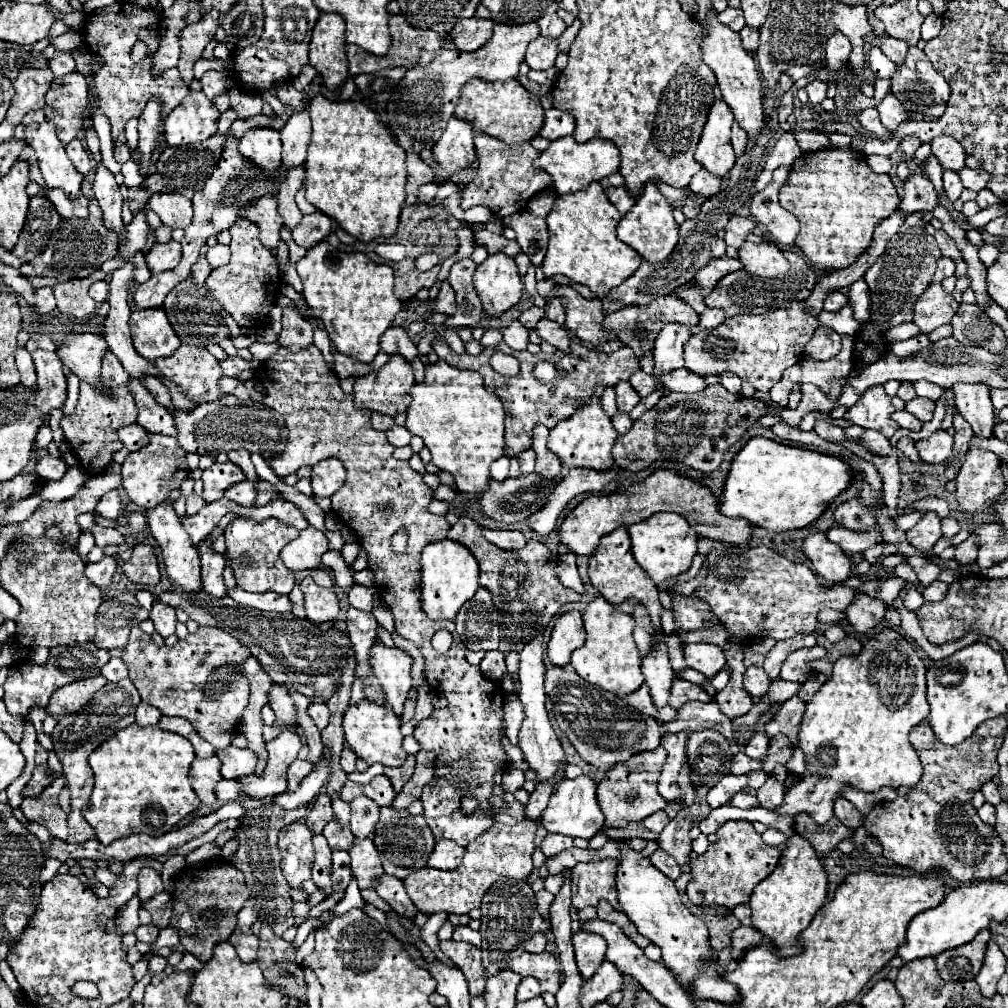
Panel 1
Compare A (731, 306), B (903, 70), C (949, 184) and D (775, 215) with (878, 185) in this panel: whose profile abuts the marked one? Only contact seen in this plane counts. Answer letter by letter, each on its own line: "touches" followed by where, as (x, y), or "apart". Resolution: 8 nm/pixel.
A: touches (810, 262)
B: apart
C: apart
D: touches (788, 210)

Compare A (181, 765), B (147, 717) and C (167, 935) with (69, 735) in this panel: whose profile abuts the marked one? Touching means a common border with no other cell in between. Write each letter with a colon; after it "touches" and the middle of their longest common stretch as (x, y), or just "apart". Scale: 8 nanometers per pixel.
A: touches (93, 779)
B: touches (135, 711)
C: apart

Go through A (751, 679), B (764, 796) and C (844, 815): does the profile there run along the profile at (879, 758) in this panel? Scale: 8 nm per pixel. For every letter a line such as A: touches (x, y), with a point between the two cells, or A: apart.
A: apart
B: touches (781, 803)
C: touches (834, 803)

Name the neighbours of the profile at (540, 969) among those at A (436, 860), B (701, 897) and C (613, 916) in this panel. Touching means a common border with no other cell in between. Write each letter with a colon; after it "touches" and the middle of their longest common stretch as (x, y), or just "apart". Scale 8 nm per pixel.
A: apart
B: apart
C: apart

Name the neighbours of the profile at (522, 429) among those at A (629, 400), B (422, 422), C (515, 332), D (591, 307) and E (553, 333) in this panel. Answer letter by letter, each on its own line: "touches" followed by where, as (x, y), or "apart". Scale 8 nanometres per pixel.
A: touches (620, 382)
B: touches (488, 391)
C: touches (518, 350)
D: touches (583, 342)
E: touches (570, 348)

